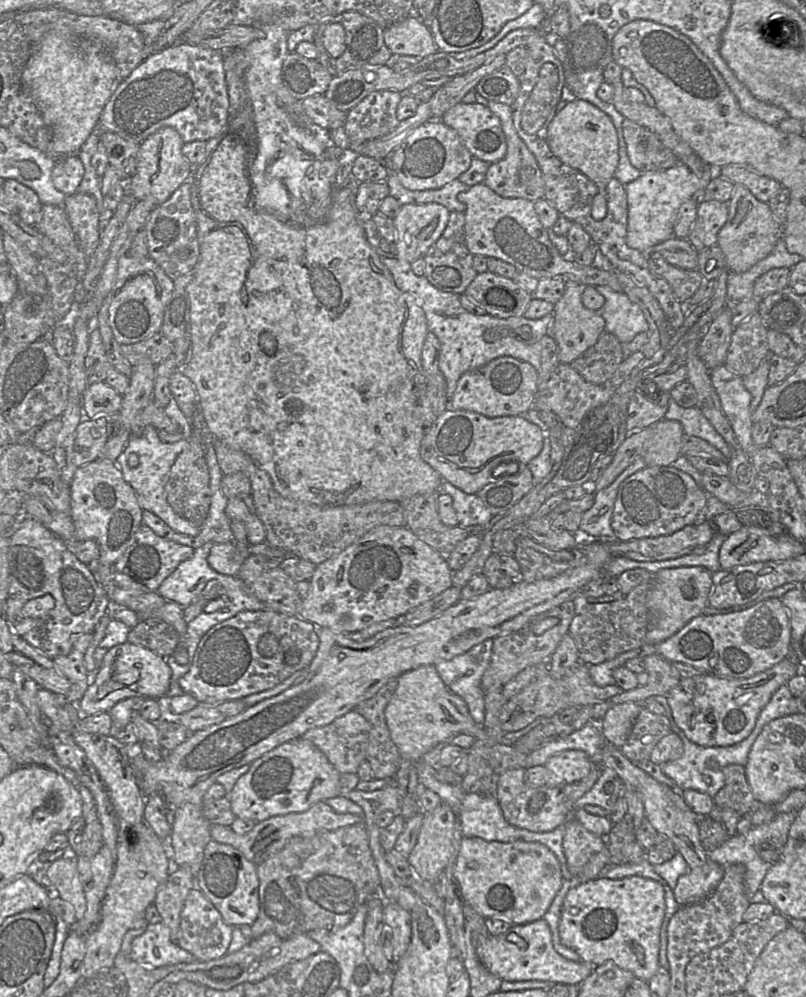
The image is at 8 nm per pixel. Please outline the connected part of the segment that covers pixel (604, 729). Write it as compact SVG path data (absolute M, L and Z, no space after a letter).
M624 702L612 705L600 723L600 730L607 742L622 748L627 742L633 724L643 703Z

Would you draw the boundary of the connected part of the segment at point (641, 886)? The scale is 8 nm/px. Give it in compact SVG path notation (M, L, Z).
M632 875L621 879L599 876L572 887L566 894L559 922L561 943L579 954L582 961L594 966L612 961L622 969L628 970L636 978L647 981L658 971L660 929L665 917L666 903L663 886L650 878Z

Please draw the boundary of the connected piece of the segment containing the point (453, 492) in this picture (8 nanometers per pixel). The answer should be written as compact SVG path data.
M447 481L442 482L439 492L449 494L452 497L453 508L459 522L458 526L486 526L493 518L493 514L476 494L467 494Z

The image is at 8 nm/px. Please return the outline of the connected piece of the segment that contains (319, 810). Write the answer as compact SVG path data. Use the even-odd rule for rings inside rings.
M320 801L302 813L273 816L266 820L256 822L254 828L244 835L235 833L230 826L219 824L211 824L210 834L213 840L218 843L231 845L239 850L247 860L258 866L267 858L282 850L292 837L312 837L319 831L333 831L360 823L364 823L362 817L355 814L336 813L324 801Z

